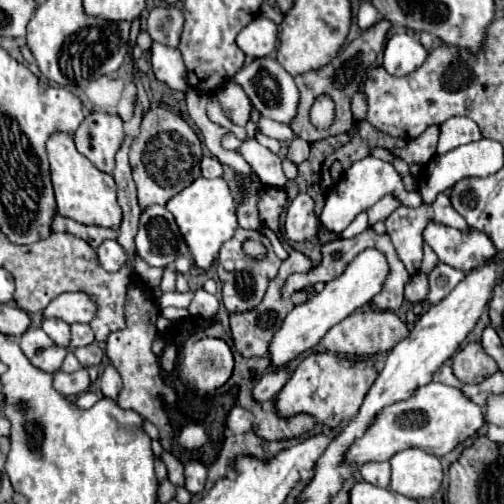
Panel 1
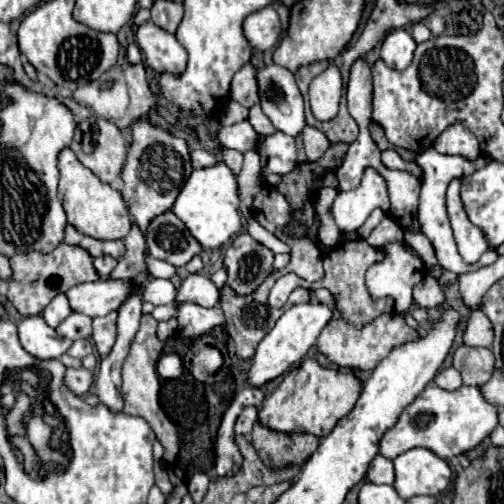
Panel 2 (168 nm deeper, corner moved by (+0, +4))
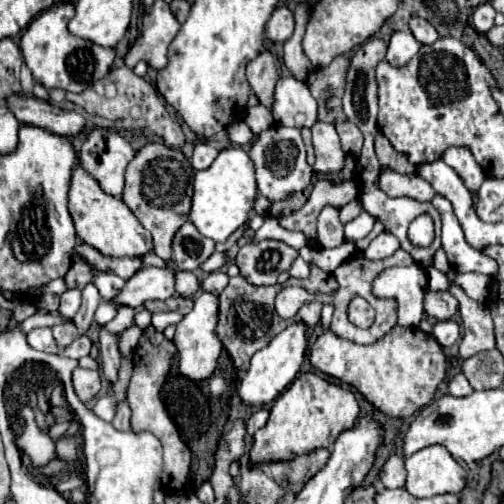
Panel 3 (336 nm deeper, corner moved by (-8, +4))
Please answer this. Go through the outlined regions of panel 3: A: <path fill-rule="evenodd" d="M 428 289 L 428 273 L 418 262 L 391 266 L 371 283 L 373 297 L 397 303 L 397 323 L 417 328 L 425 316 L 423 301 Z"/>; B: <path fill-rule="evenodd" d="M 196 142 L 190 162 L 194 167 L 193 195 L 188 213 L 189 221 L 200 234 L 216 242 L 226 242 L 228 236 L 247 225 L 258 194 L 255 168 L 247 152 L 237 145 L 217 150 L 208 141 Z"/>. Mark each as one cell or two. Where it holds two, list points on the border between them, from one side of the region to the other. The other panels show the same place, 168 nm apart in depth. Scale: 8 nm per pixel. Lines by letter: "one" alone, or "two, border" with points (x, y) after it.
A: one
B: two, border (220, 152), (211, 164), (195, 171)

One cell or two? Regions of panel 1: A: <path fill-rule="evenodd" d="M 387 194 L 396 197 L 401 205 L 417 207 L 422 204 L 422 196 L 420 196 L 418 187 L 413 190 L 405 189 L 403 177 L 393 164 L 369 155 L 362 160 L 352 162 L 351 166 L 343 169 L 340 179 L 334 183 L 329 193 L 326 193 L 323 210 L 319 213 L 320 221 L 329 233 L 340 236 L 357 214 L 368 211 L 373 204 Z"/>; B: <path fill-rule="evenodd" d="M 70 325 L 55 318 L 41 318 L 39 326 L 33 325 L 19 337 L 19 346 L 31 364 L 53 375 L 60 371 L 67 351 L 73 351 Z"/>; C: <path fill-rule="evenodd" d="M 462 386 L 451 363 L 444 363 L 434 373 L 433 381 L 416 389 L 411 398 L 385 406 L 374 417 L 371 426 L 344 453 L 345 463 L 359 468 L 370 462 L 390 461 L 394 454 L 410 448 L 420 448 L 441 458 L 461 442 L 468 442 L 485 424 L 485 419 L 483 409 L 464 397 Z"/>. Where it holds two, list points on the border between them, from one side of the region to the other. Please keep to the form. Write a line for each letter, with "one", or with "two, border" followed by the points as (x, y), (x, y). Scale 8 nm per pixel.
A: one
B: two, border (39, 325), (53, 341), (66, 351)
C: two, border (432, 381), (438, 381), (460, 389)

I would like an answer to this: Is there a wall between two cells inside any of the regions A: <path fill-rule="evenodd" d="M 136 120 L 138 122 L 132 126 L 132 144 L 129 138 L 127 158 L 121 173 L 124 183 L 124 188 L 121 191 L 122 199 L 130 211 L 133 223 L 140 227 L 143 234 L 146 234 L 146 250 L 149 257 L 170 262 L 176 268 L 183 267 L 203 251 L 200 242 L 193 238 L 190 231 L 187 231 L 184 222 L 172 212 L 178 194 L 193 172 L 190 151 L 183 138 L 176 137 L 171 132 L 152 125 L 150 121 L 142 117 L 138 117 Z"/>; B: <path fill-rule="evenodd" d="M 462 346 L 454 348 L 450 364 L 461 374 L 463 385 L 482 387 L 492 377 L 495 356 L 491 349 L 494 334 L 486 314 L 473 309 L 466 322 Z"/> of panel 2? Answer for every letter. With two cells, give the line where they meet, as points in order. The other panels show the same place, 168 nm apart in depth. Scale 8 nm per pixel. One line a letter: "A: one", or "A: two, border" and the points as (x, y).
A: two, border (171, 211), (164, 211), (157, 215), (148, 224), (146, 233)
B: two, border (463, 345), (488, 346), (490, 348)

